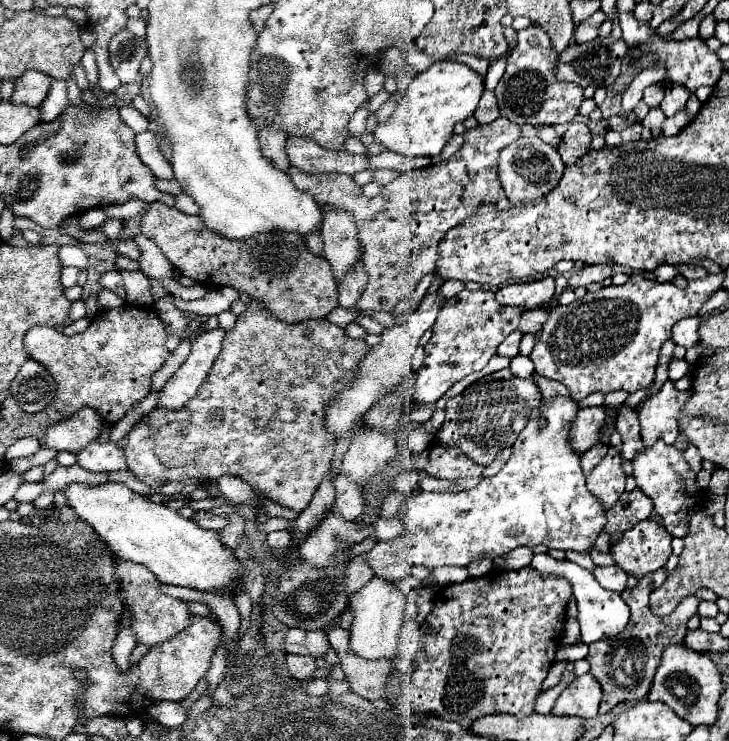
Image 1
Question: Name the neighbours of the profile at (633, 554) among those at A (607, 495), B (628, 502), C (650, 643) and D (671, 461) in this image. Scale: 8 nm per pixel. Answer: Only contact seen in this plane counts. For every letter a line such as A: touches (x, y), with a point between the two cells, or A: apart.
A: apart
B: touches (635, 524)
C: touches (650, 571)
D: touches (666, 529)

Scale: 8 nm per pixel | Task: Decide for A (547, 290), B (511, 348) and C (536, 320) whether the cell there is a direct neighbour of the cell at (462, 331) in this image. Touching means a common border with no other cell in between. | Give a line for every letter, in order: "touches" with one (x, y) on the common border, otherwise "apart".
A: touches (506, 305)
B: touches (503, 340)
C: touches (519, 318)

